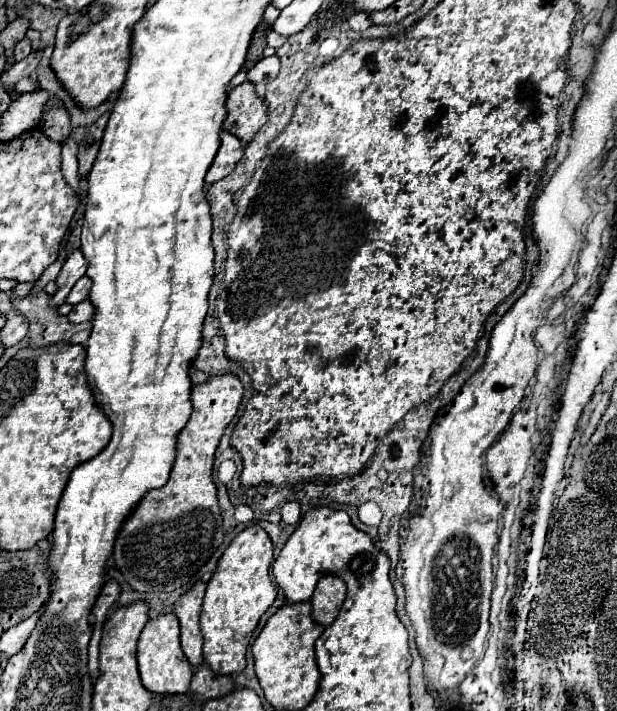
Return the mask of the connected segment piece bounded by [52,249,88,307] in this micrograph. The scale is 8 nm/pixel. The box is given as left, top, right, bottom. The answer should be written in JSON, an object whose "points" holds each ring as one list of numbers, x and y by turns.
{"points":[[74,249,74,251,70,253,70,257,66,259,66,263,62,265,62,271,58,273,58,279,56,279,58,291,56,291,54,297,52,297,52,305,54,305,54,307,58,307,58,305,64,303,64,299,66,299,68,293,70,293,70,289,72,289,74,283,86,273,86,269,88,269,88,261,84,259,84,255,82,255,80,249]]}

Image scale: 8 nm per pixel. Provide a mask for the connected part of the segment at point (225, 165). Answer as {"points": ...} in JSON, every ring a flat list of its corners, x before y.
{"points":[[222,131,220,139,222,139,222,145,220,145,220,149,218,149,208,173,206,173,206,183,208,185,226,177,234,169,234,165,242,159,242,153,244,153,242,141,238,141,238,137,234,137,232,133]]}

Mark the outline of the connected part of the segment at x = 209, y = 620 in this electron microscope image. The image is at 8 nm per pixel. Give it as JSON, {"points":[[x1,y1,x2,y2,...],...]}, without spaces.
{"points":[[250,525,226,547,212,579,206,585,206,597,200,613,204,661,220,675,236,675,246,667,246,649,252,631,276,599,276,587,268,575,272,557,272,541,268,533,260,525]]}

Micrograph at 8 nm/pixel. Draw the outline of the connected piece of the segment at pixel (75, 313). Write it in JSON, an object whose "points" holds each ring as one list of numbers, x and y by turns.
{"points":[[86,299,80,305,74,305,74,309,68,313,68,321,72,321,72,323,84,323,84,321,94,319,94,313,96,313,94,305]]}

